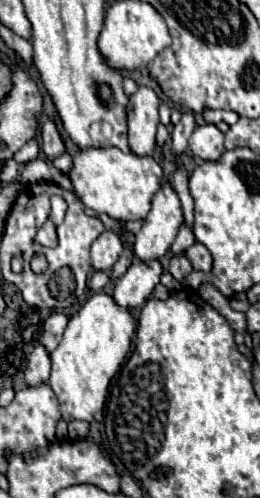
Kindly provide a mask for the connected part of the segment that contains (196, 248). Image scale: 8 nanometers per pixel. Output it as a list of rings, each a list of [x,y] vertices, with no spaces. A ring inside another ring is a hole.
[[[193,243],[185,255],[191,259],[193,263],[193,269],[199,269],[199,271],[211,271],[211,253],[207,251],[207,247],[203,247],[201,243]]]

